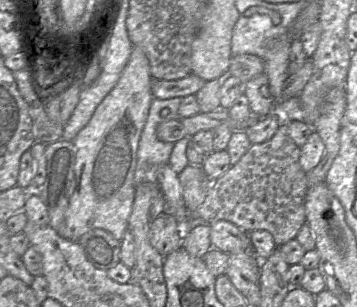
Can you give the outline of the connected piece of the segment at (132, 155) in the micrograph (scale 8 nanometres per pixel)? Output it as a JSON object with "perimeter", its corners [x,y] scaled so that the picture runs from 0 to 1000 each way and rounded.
{"perimeter":[[[370,153],[328,274],[263,362],[244,407],[202,456],[210,476],[210,616],[176,730],[176,772],[202,785],[280,743],[342,782],[378,645],[375,564],[387,476],[420,342],[426,248],[417,199],[392,153]]]}

